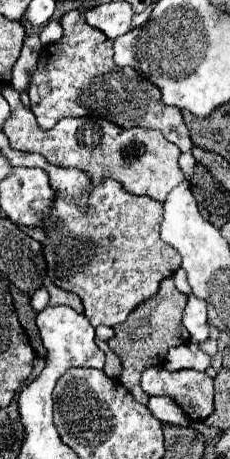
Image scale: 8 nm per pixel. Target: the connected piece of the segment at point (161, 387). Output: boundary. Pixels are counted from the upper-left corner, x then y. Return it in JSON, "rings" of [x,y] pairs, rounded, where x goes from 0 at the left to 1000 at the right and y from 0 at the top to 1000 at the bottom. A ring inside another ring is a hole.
{"rings":[[[652,800],[617,813],[617,847],[643,861],[757,865],[835,917],[887,917],[930,895],[922,821],[843,804],[722,808],[713,800]]]}

